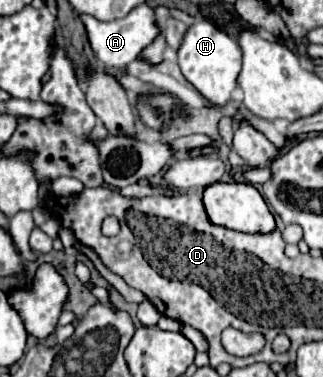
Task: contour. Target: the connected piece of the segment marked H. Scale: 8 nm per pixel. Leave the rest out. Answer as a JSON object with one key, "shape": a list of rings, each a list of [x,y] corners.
{"shape":[[[208,20],[194,22],[188,26],[182,44],[178,48],[178,66],[188,82],[194,84],[194,88],[212,104],[226,106],[230,102],[230,96],[234,92],[238,72],[242,70],[242,52],[233,37],[217,28]]]}

